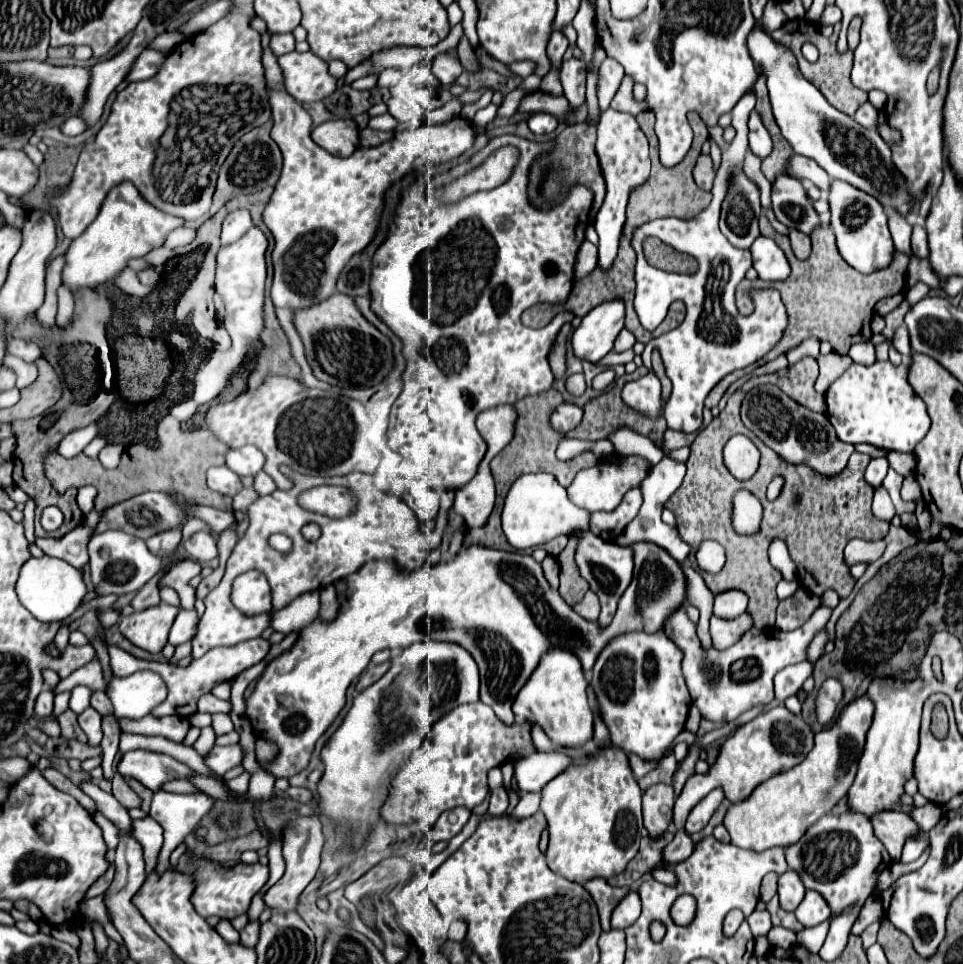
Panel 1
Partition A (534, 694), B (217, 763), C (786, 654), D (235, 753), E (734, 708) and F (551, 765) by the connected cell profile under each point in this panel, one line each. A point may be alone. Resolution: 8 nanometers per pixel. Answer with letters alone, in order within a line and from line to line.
A
B D
C E
F

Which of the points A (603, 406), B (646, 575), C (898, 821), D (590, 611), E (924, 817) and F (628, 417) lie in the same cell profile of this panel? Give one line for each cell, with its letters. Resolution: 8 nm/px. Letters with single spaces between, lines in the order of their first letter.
A F
B
C
D
E

